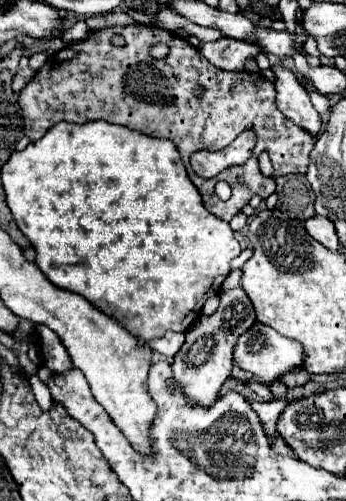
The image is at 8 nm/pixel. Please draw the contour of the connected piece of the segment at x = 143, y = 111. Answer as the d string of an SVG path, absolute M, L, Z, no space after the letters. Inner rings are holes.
M149 25L91 31L85 41L73 43L51 55L35 77L19 91L19 105L23 109L25 135L31 141L41 139L49 127L61 121L89 123L97 119L119 123L151 137L171 139L179 149L191 183L203 197L205 209L223 221L231 221L249 203L253 193L265 201L275 191L275 179L263 177L257 167L259 153L269 153L275 167L275 177L305 173L309 153L315 145L315 137L311 133L295 125L277 109L275 87L261 73L231 73L215 69L183 37ZM115 35L125 39L125 47L115 47L111 43ZM153 43L169 45L169 55L165 59L153 59L147 53ZM197 87L207 89L207 93L195 97L193 91ZM245 129L253 129L257 137L253 157L247 163L229 167L213 179L201 179L195 175L189 165L191 153L203 149L221 151ZM217 181L229 183L233 191L229 201L221 201L215 195Z

